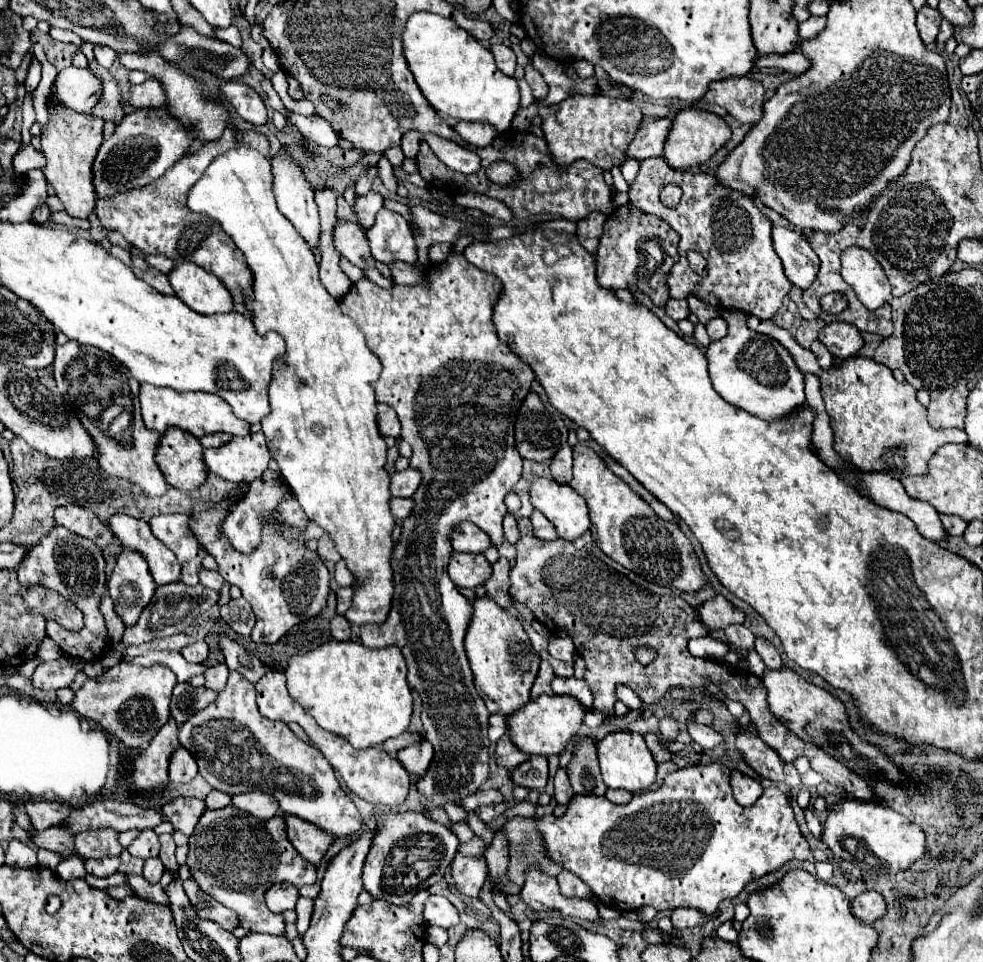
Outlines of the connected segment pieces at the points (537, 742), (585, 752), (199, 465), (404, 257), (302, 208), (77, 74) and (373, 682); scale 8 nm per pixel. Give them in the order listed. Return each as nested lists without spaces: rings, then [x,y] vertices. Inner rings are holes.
[[[540,695],[506,717],[506,733],[512,737],[512,743],[528,755],[560,755],[566,743],[580,731],[584,715],[584,707],[574,697]]]
[[[590,735],[574,737],[574,757],[568,763],[568,777],[574,787],[574,793],[594,793],[604,795],[606,785],[600,775],[598,765],[598,741]]]
[[[168,427],[156,449],[156,463],[166,481],[182,491],[194,491],[206,479],[202,445],[188,431]]]
[[[382,207],[376,213],[376,223],[368,229],[368,243],[376,261],[416,261],[416,241],[410,223],[394,211]]]
[[[284,155],[272,159],[274,167],[274,193],[278,209],[296,227],[312,249],[320,243],[320,217],[314,203],[314,191],[302,171],[294,167]]]
[[[66,67],[58,73],[52,97],[54,103],[60,103],[64,107],[76,109],[76,111],[90,111],[102,93],[100,79],[90,71],[90,67]]]
[[[334,639],[302,655],[294,655],[286,667],[288,693],[296,699],[320,727],[330,733],[336,733],[350,741],[356,749],[368,749],[382,745],[390,737],[398,737],[410,725],[412,715],[412,693],[406,683],[406,661],[396,647],[370,649],[354,641],[336,641]]]

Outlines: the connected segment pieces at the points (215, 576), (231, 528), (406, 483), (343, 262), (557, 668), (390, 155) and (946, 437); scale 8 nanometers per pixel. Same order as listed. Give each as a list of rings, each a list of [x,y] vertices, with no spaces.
[[[202,569],[202,571],[200,571],[200,583],[204,583],[204,585],[206,585],[206,587],[210,587],[210,589],[220,591],[220,587],[222,587],[224,579],[222,579],[222,577],[220,577],[220,573],[216,573],[216,571]]]
[[[270,469],[264,471],[262,477],[258,477],[256,481],[250,483],[248,495],[234,507],[234,511],[228,515],[228,519],[222,525],[222,533],[224,533],[224,537],[228,537],[232,541],[234,549],[238,549],[240,553],[246,553],[246,551],[252,551],[260,543],[260,529],[264,525],[262,515],[276,511],[276,505],[284,499],[286,491],[288,491],[288,483],[284,481],[284,477]]]
[[[408,467],[406,471],[396,471],[392,475],[392,495],[394,497],[412,497],[416,493],[416,489],[420,487],[422,481],[422,473],[418,469]]]
[[[340,259],[340,269],[350,277],[350,281],[360,281],[360,277],[364,277],[362,269],[358,269],[356,265],[352,265],[348,259]]]
[[[542,651],[542,653],[540,653],[540,659],[546,659],[546,661],[552,665],[552,669],[554,669],[554,673],[556,673],[558,677],[572,677],[572,675],[574,675],[572,663],[556,661],[556,659],[554,659],[550,653],[546,653],[546,651]]]
[[[390,147],[390,149],[386,149],[386,151],[384,151],[384,157],[390,161],[392,167],[400,167],[402,161],[404,161],[404,153],[402,153],[400,147]]]
[[[746,317],[748,329],[756,333],[764,333],[772,339],[776,339],[780,345],[792,353],[796,365],[802,373],[812,373],[820,381],[820,393],[826,405],[826,411],[830,415],[830,427],[834,429],[834,449],[836,453],[856,465],[858,469],[872,469],[878,473],[888,473],[896,479],[904,475],[926,475],[928,473],[928,461],[936,453],[938,447],[946,443],[966,443],[966,433],[962,429],[934,429],[928,423],[926,407],[916,399],[916,389],[910,383],[900,383],[894,379],[892,371],[868,357],[852,357],[846,361],[840,361],[832,365],[830,369],[820,369],[816,357],[812,351],[798,345],[798,341],[790,335],[790,331],[778,327],[774,321],[760,321],[758,317]]]

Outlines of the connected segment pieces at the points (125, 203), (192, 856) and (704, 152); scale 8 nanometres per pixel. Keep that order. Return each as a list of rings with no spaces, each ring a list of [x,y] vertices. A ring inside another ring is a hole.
[[[226,129],[218,141],[206,143],[196,153],[182,157],[176,165],[168,169],[164,177],[160,177],[160,181],[154,181],[140,189],[130,189],[124,195],[98,199],[94,211],[104,229],[122,233],[124,239],[132,243],[136,249],[148,255],[162,253],[176,263],[196,263],[204,271],[216,275],[232,293],[234,309],[250,317],[250,311],[242,303],[244,295],[252,295],[252,273],[244,265],[244,255],[236,249],[236,245],[232,245],[232,239],[220,229],[220,225],[216,225],[212,217],[204,213],[192,213],[186,207],[188,189],[202,177],[204,169],[212,163],[212,159],[241,144],[252,145],[256,151],[268,155],[268,139],[264,135],[256,131],[238,131],[238,135],[234,136],[232,129]]]
[[[232,805],[214,811],[206,809],[196,825],[196,833],[190,835],[188,847],[188,867],[196,883],[218,903],[236,911],[240,927],[248,931],[286,935],[284,917],[266,907],[264,893],[280,881],[302,887],[312,885],[318,879],[316,867],[302,859],[288,841],[282,815],[262,821],[242,811],[232,813]]]
[[[686,107],[676,113],[672,119],[672,127],[668,131],[666,143],[664,143],[664,157],[670,167],[674,169],[684,169],[684,167],[694,167],[710,159],[710,155],[716,153],[726,141],[730,139],[730,127],[726,121],[710,111],[696,109],[696,107]]]

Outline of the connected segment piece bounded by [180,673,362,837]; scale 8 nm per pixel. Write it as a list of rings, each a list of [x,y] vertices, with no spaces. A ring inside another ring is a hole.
[[[230,673],[226,689],[206,709],[198,711],[180,727],[180,745],[192,749],[200,775],[228,795],[264,791],[276,795],[286,815],[298,815],[334,837],[362,829],[362,817],[352,799],[340,789],[334,769],[320,751],[298,739],[282,721],[260,715],[256,693],[240,673]]]

